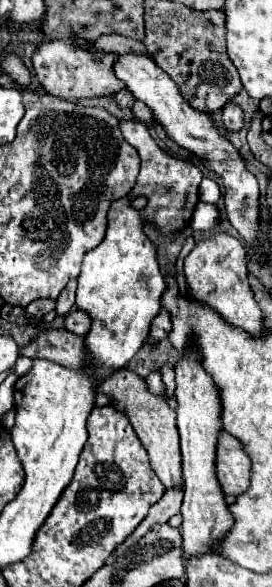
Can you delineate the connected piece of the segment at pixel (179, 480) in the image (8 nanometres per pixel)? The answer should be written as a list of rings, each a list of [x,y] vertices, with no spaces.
[[[117,369],[109,377],[97,383],[97,393],[103,393],[111,399],[111,405],[117,407],[121,413],[125,413],[143,443],[151,467],[159,481],[163,483],[165,489],[175,489],[183,485],[183,475],[181,475],[181,453],[179,453],[179,435],[175,427],[175,411],[169,407],[169,403],[163,403],[159,397],[151,395],[145,381],[133,373],[131,369]]]

